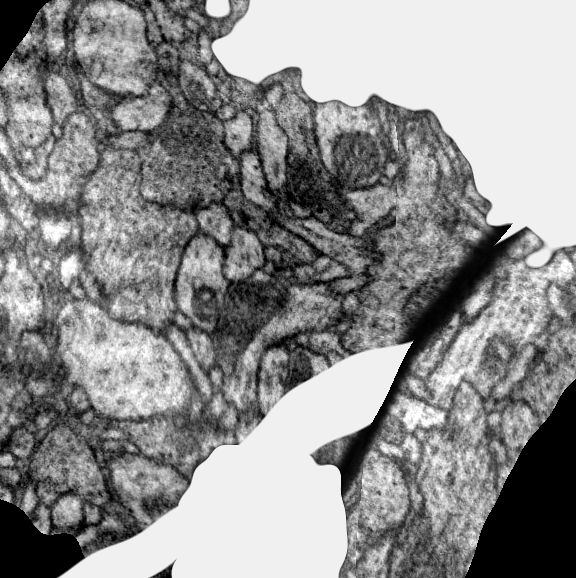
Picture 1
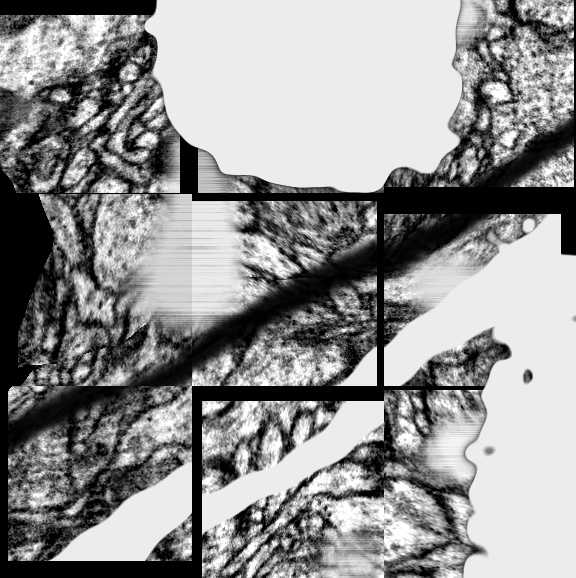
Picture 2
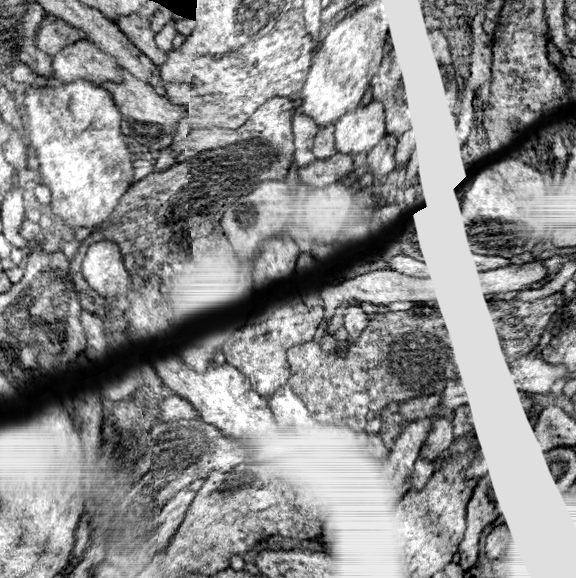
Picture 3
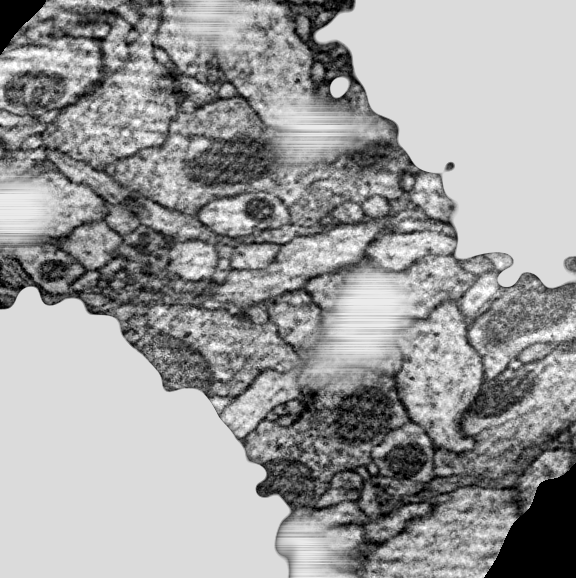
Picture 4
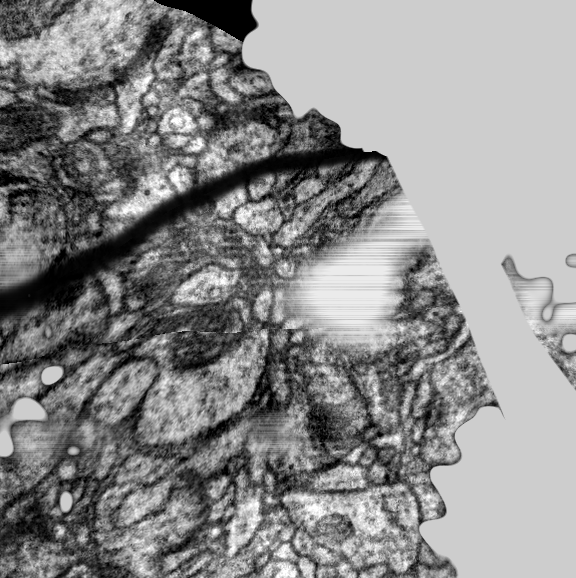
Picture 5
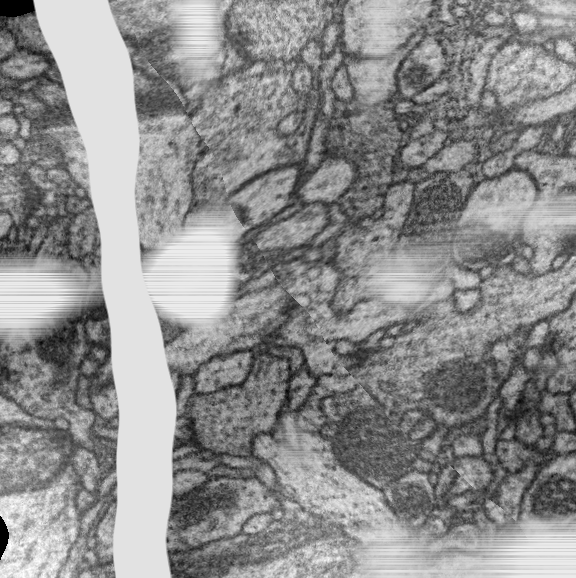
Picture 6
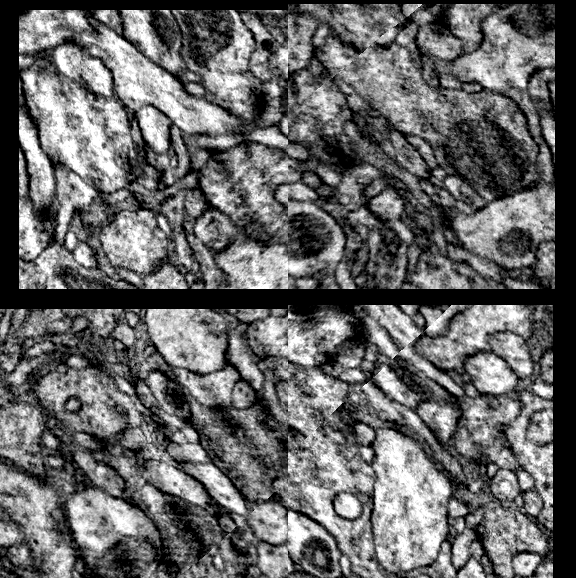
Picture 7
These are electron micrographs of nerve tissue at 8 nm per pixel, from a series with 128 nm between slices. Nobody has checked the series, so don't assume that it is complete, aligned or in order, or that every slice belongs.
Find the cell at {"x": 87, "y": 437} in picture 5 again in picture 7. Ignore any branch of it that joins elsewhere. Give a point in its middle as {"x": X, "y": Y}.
{"x": 195, "y": 204}

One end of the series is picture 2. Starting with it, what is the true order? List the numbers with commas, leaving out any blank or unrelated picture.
2, 5, 1, 7, 6, 4, 3

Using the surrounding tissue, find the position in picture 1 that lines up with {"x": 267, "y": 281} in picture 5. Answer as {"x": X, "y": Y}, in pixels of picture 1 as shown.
{"x": 297, "y": 303}

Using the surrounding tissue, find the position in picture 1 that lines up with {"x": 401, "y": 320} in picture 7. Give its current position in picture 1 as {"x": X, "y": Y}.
{"x": 5, "y": 251}

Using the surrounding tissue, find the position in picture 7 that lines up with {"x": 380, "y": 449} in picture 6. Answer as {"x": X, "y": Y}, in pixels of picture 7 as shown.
{"x": 480, "y": 157}

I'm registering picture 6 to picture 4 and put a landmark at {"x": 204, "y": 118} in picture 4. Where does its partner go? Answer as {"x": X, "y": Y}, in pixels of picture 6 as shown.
{"x": 227, "y": 96}

